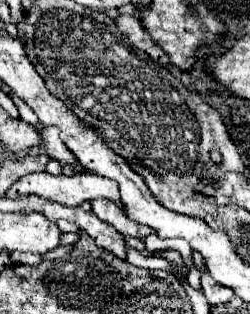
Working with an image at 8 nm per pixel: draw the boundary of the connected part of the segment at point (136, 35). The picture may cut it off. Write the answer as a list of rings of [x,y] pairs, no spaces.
[[[119,16],[119,18],[117,18],[117,28],[131,40],[131,44],[135,44],[139,50],[147,52],[153,60],[157,60],[157,62],[163,64],[163,66],[169,64],[167,54],[151,40],[151,36],[145,32],[141,20],[137,20],[137,18],[133,18],[133,16]]]

